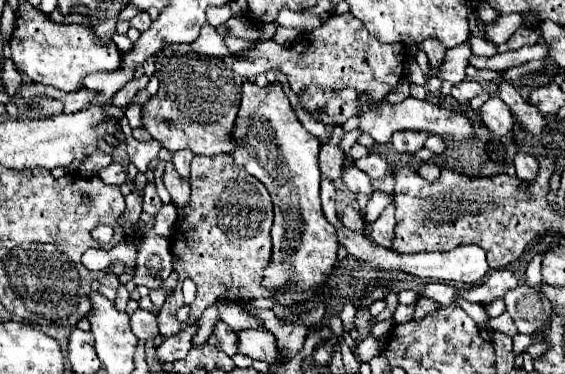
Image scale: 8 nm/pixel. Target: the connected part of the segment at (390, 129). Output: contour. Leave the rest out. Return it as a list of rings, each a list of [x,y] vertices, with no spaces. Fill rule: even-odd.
[[[361,96],[363,102],[363,114],[361,114],[361,124],[359,128],[363,132],[367,132],[369,136],[375,138],[377,144],[387,144],[391,142],[391,136],[395,132],[403,132],[403,130],[419,130],[419,132],[429,132],[433,136],[439,136],[443,142],[467,142],[475,136],[475,126],[473,120],[461,112],[461,110],[447,110],[439,104],[431,104],[427,100],[415,100],[415,98],[407,98],[399,104],[391,104],[391,102],[379,102],[377,106],[369,106],[367,98]]]

